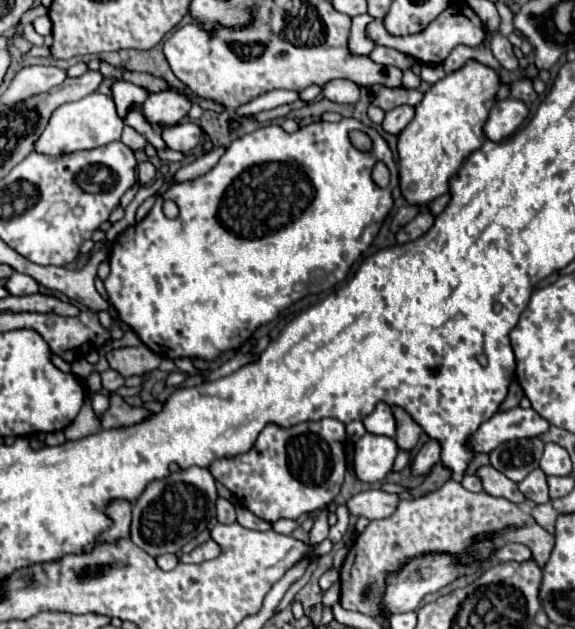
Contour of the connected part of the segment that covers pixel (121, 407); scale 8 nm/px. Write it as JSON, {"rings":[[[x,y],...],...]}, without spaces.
{"rings":[[[110,395],[110,409],[102,415],[102,427],[104,429],[122,429],[132,427],[136,423],[142,423],[144,419],[152,417],[154,413],[144,407],[130,407],[126,401],[122,401],[118,395]]]}

